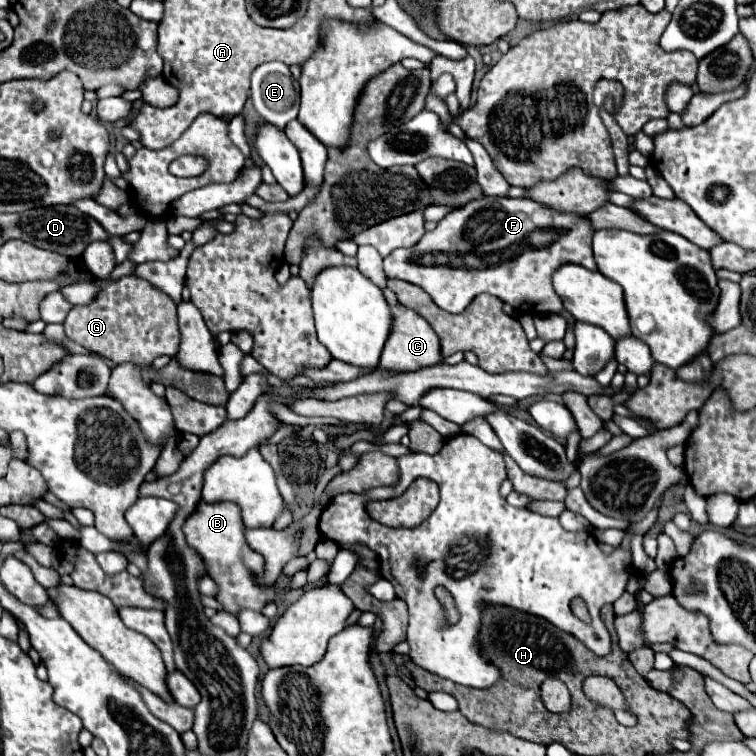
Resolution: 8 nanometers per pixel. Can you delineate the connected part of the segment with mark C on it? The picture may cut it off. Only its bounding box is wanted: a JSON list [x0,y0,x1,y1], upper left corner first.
[380,305,442,371]

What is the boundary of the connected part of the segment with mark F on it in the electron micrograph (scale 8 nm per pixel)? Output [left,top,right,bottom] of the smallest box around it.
[384,197,596,349]

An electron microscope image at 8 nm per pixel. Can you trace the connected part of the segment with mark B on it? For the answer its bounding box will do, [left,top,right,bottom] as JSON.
[184,501,276,615]

